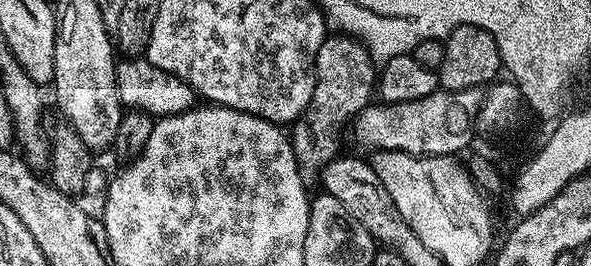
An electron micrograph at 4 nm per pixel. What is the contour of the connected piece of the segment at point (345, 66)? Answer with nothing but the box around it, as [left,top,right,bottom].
[290,33,377,181]

